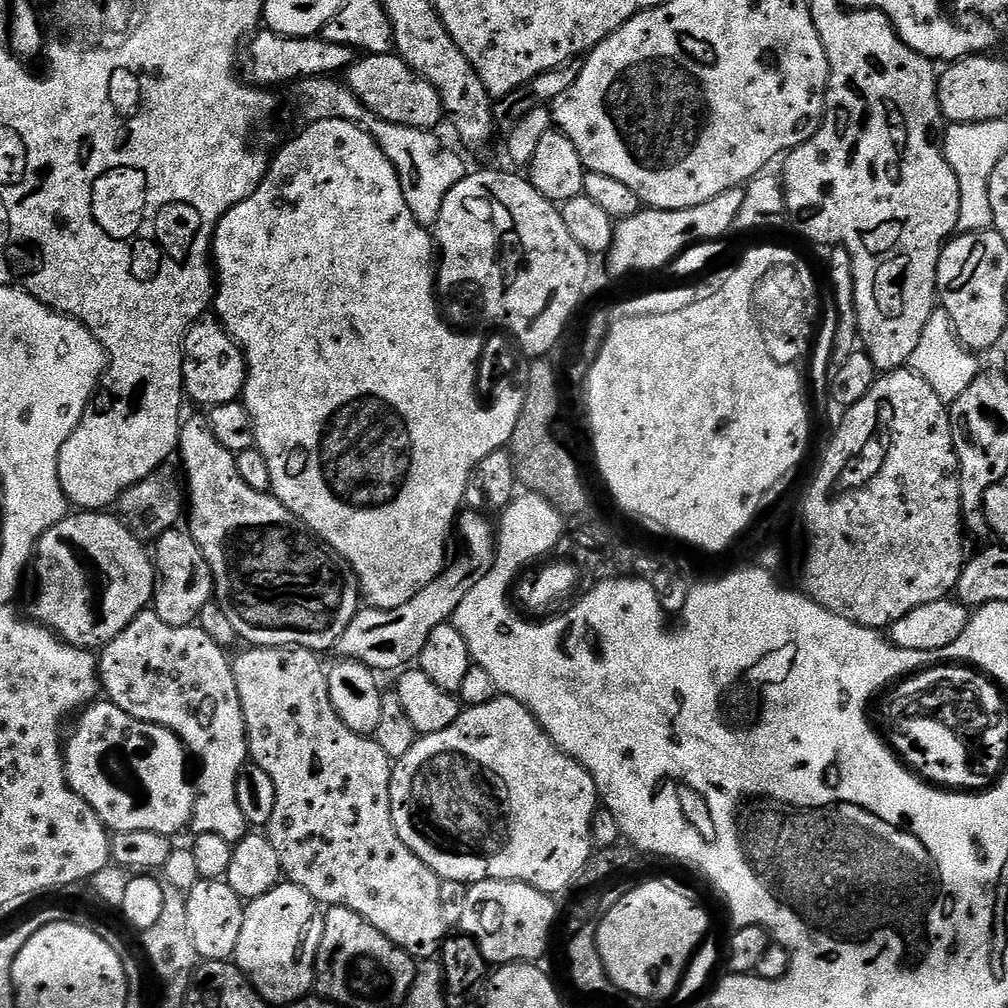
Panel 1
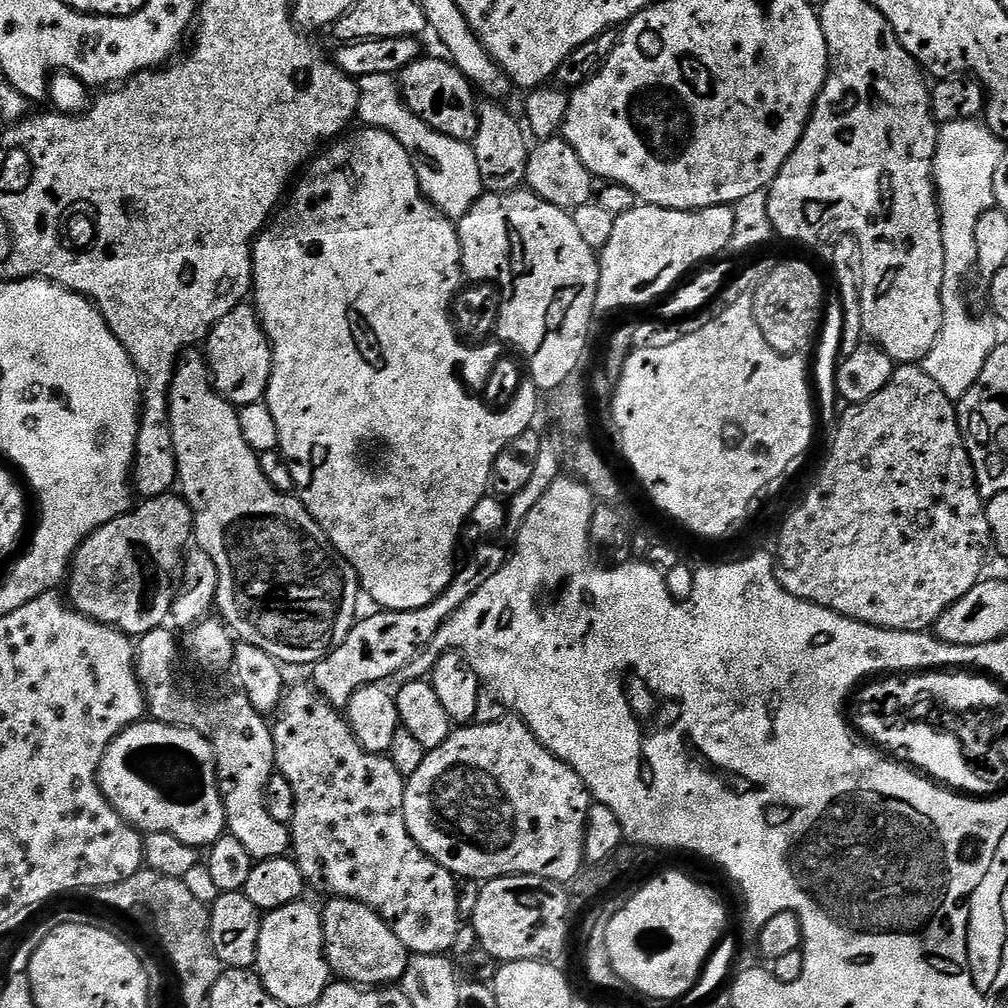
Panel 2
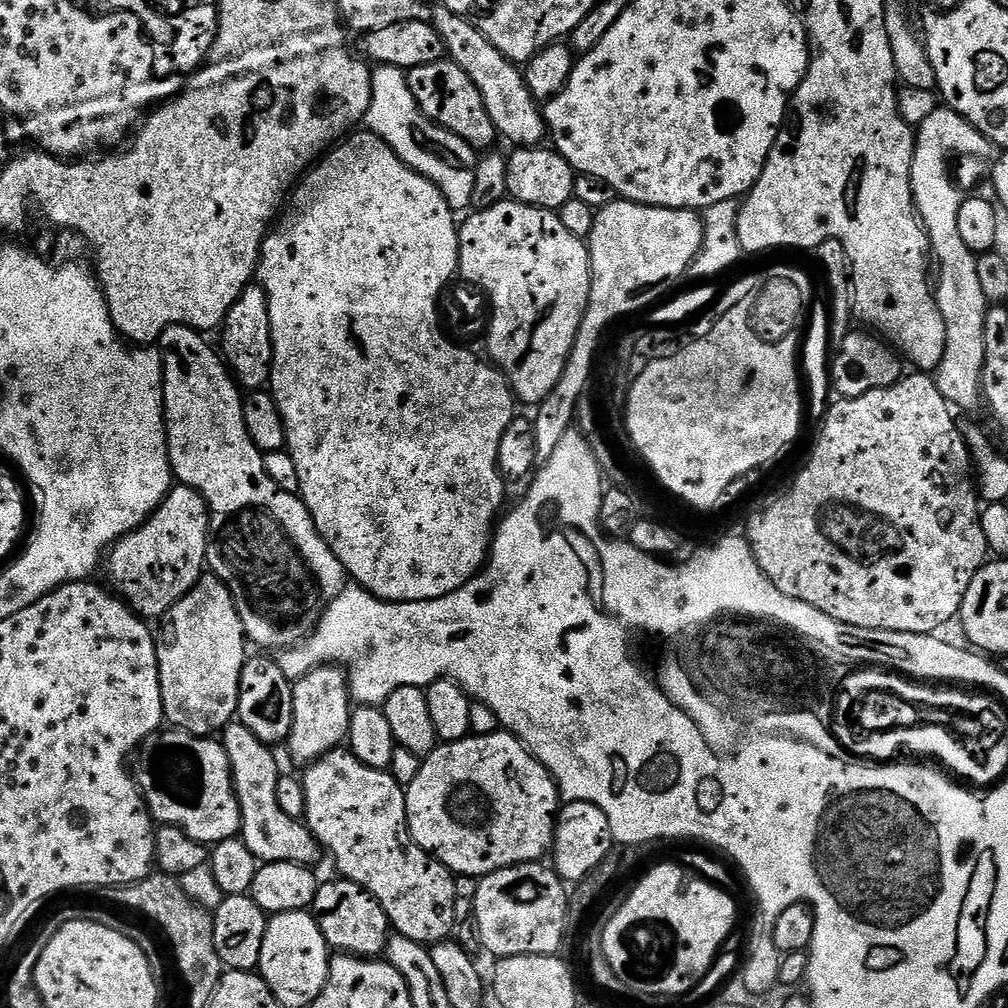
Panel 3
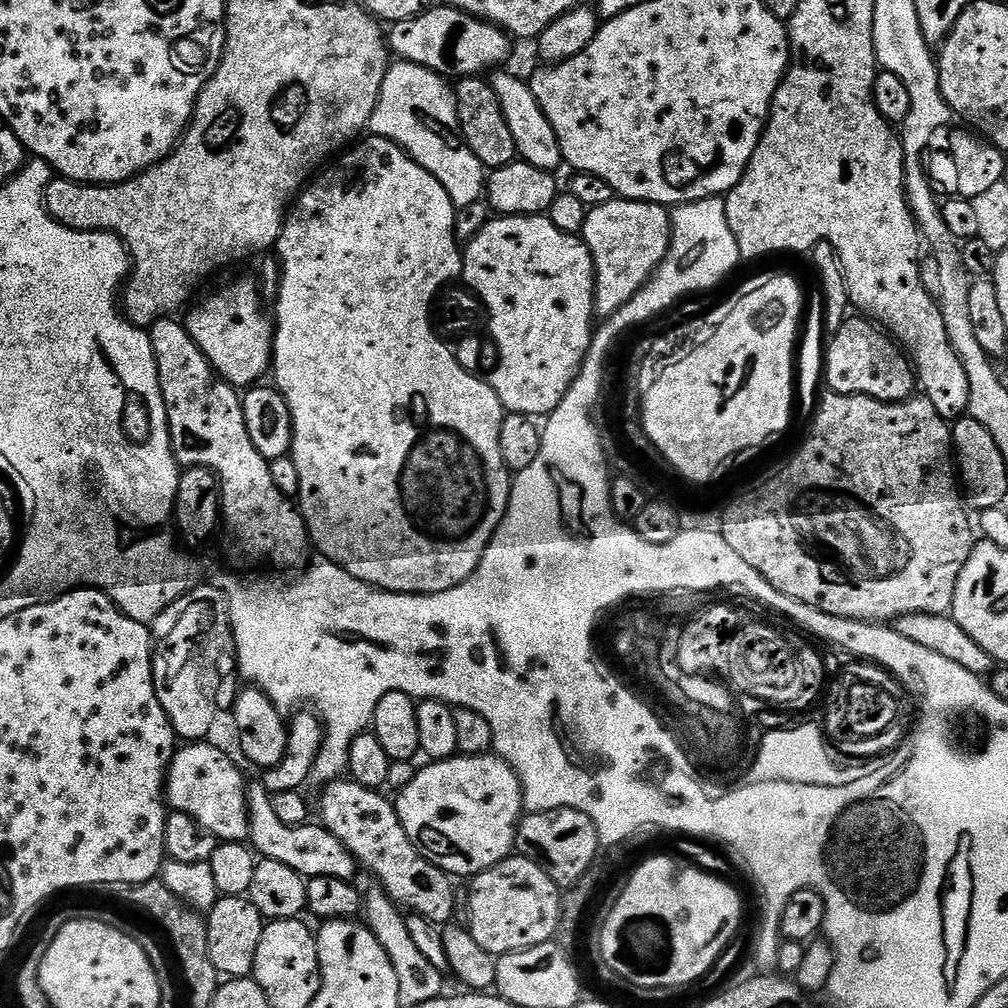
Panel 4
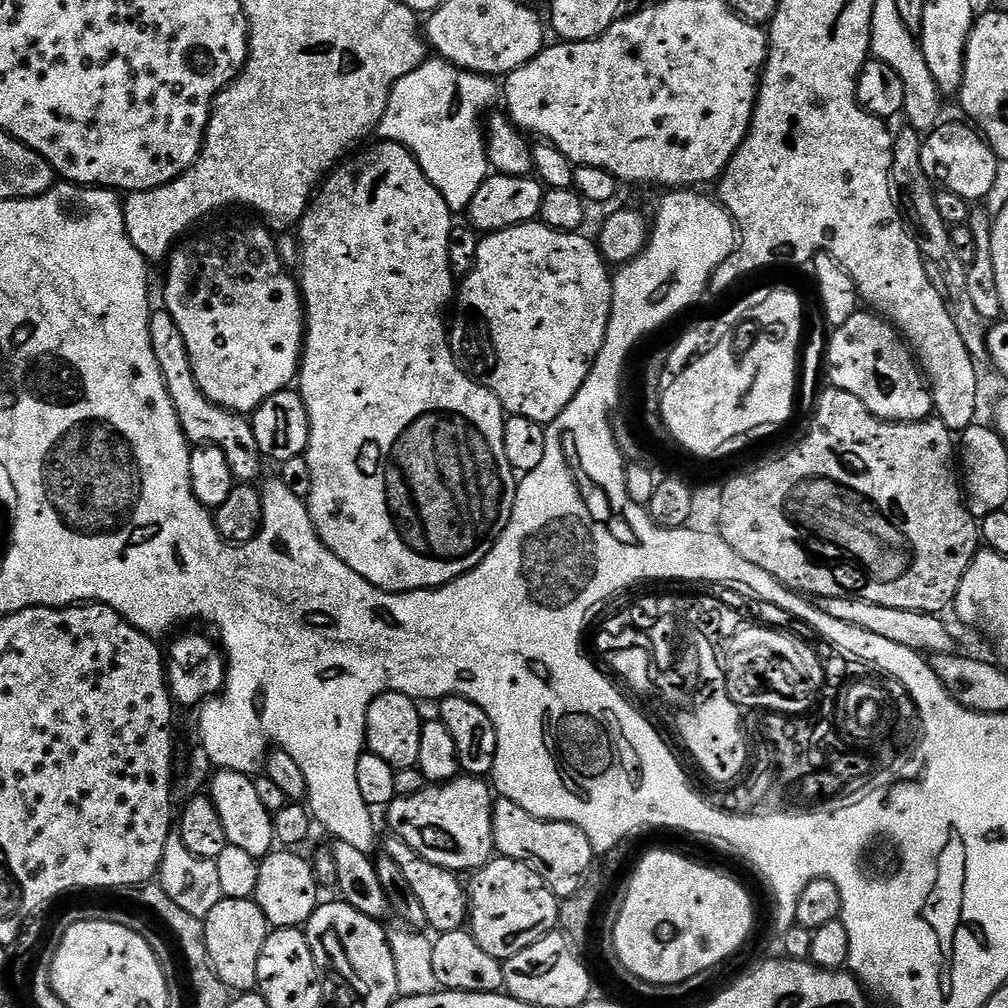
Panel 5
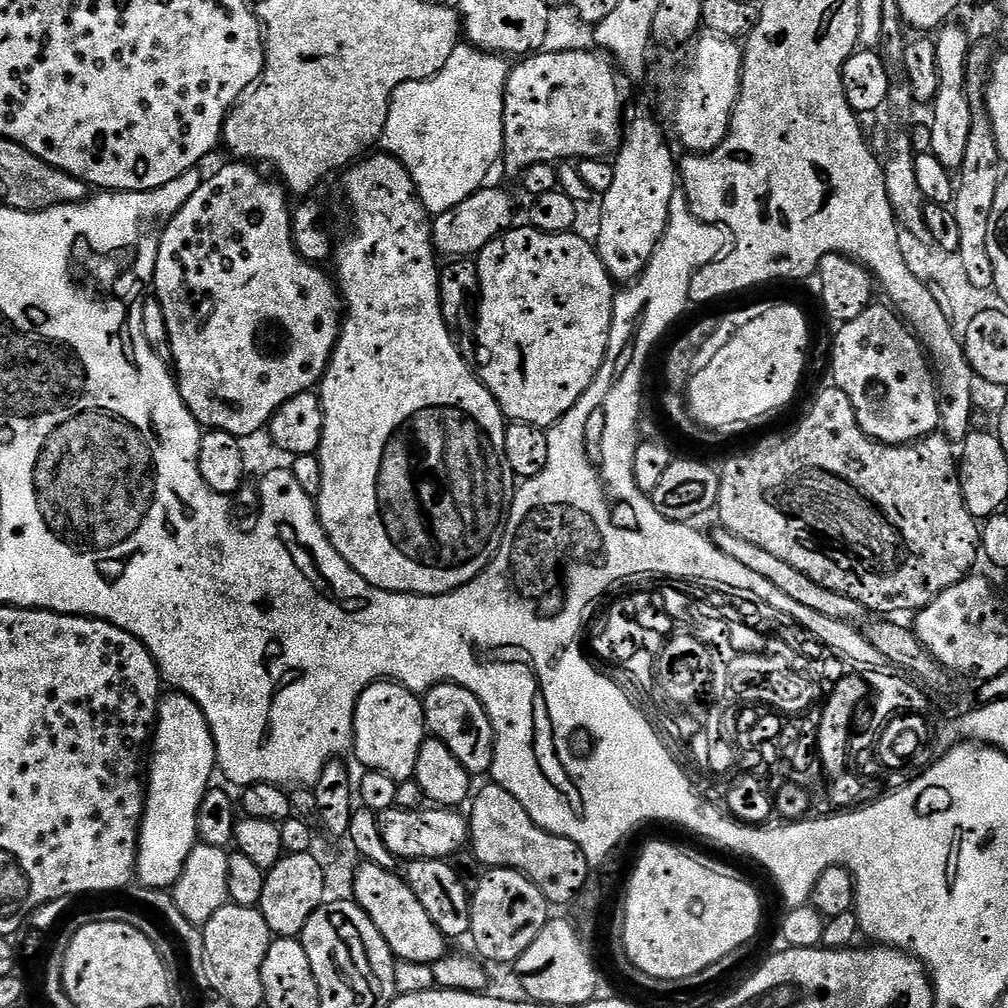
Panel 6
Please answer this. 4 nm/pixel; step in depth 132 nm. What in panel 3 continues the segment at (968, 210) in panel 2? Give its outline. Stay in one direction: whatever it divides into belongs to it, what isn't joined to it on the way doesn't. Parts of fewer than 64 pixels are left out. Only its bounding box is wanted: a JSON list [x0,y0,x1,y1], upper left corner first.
[912,106,990,410]

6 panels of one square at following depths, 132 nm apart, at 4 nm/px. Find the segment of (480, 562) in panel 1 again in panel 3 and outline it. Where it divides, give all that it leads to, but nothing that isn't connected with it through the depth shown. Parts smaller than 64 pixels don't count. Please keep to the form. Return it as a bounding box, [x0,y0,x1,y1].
[286,666,350,766]

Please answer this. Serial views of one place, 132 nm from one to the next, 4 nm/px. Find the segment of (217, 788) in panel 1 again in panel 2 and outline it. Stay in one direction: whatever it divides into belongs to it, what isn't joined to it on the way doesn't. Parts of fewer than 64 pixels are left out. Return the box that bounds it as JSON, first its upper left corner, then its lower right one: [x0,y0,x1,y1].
[134,626,290,861]

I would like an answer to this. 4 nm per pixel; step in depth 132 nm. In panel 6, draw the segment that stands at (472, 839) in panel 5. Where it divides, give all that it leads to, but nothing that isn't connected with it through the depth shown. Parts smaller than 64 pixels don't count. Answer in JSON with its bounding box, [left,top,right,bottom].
[377,806,469,861]

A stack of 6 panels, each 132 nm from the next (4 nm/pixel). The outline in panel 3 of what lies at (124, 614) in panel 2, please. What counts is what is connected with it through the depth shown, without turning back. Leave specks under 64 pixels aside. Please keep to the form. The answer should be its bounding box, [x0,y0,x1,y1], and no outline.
[106,483,208,622]

